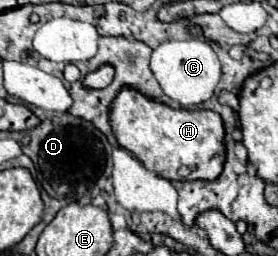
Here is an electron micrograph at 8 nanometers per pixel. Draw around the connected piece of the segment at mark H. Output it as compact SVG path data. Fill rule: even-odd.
M123 86L111 102L109 122L111 122L111 130L113 130L119 146L125 148L127 152L131 152L147 170L155 172L161 178L167 178L167 180L215 180L223 170L223 162L225 162L223 120L213 110L185 110L185 108L175 110L167 104L147 98L143 92L135 90L131 86ZM179 168L189 170L187 178L179 174Z

